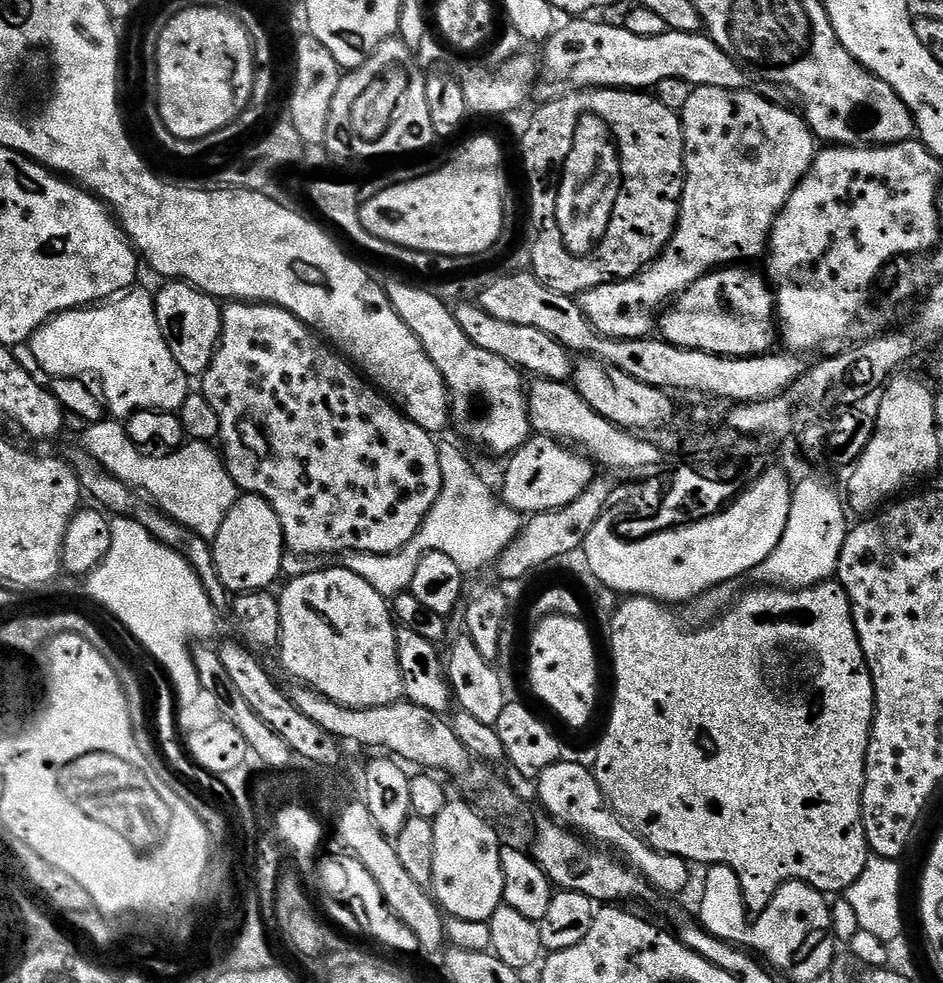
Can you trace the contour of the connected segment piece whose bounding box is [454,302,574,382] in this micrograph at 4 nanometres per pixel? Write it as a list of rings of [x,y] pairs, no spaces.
[[[476,302],[455,305],[454,311],[458,318],[458,326],[462,326],[466,338],[470,338],[474,346],[487,350],[489,354],[498,354],[498,358],[502,358],[521,373],[541,380],[563,382],[571,377],[573,357],[568,349],[554,338],[542,334],[542,330],[534,330],[534,326],[514,326],[514,322],[502,322],[500,318],[486,314],[486,310],[482,310]]]

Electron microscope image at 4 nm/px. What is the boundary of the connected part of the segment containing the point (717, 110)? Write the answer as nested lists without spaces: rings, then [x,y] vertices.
[[[714,86],[693,87],[690,102],[686,102],[682,113],[684,125],[684,193],[680,195],[680,217],[676,220],[676,233],[668,239],[668,244],[663,252],[648,267],[643,268],[637,276],[632,276],[629,280],[619,280],[613,284],[603,284],[580,293],[578,297],[580,310],[588,320],[588,325],[598,335],[605,336],[608,340],[642,340],[651,337],[654,332],[654,317],[657,313],[669,302],[675,300],[680,293],[685,292],[694,282],[698,282],[698,278],[702,278],[707,272],[714,272],[718,268],[735,265],[737,261],[752,262],[748,260],[754,259],[755,256],[763,257],[765,255],[772,223],[775,222],[776,215],[783,210],[789,194],[800,185],[801,178],[810,170],[812,159],[818,151],[818,141],[808,129],[803,115],[796,113],[795,116],[794,113],[779,108],[779,103],[776,100],[767,100],[766,97],[760,95],[759,91],[748,91],[744,88],[722,90]]]

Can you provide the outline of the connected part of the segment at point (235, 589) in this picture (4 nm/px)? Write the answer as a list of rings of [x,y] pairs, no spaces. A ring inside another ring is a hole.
[[[241,495],[226,514],[211,545],[218,578],[229,593],[263,592],[271,589],[276,579],[281,579],[280,567],[286,555],[282,522],[278,522],[278,514],[274,514],[270,502],[261,496]]]

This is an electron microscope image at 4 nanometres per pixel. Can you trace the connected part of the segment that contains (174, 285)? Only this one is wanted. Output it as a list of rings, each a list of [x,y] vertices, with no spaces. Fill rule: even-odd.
[[[168,282],[165,288],[155,293],[156,317],[162,330],[162,338],[166,338],[166,346],[170,346],[170,354],[174,354],[174,362],[182,366],[189,378],[203,377],[204,371],[220,345],[220,313],[221,305],[213,297],[207,296],[199,288],[193,288],[183,282]]]

